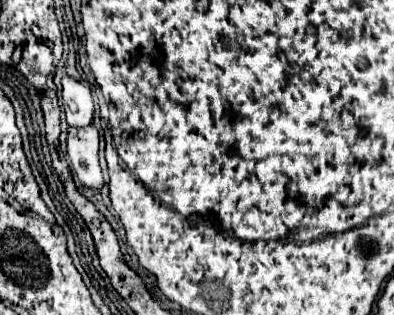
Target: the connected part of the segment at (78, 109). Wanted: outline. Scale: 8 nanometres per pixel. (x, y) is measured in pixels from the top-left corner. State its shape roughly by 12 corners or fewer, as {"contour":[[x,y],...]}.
{"contour":[[63,77],[69,127],[93,123],[89,85]]}

